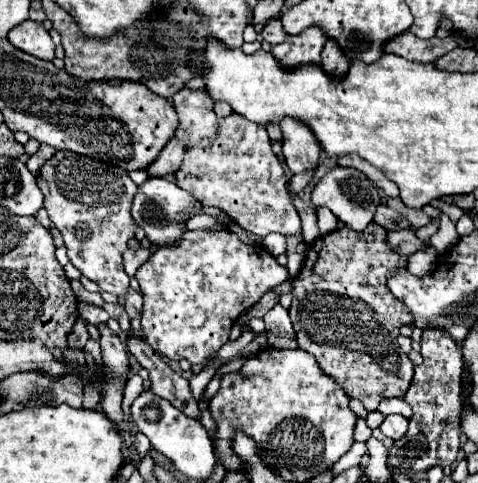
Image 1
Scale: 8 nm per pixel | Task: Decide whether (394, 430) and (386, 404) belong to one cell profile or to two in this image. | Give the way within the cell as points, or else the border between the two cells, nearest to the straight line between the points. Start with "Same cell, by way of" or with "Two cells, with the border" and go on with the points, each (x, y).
Two cells, with the border (384, 417), (389, 416), (389, 414), (401, 414), (401, 416), (408, 417)

